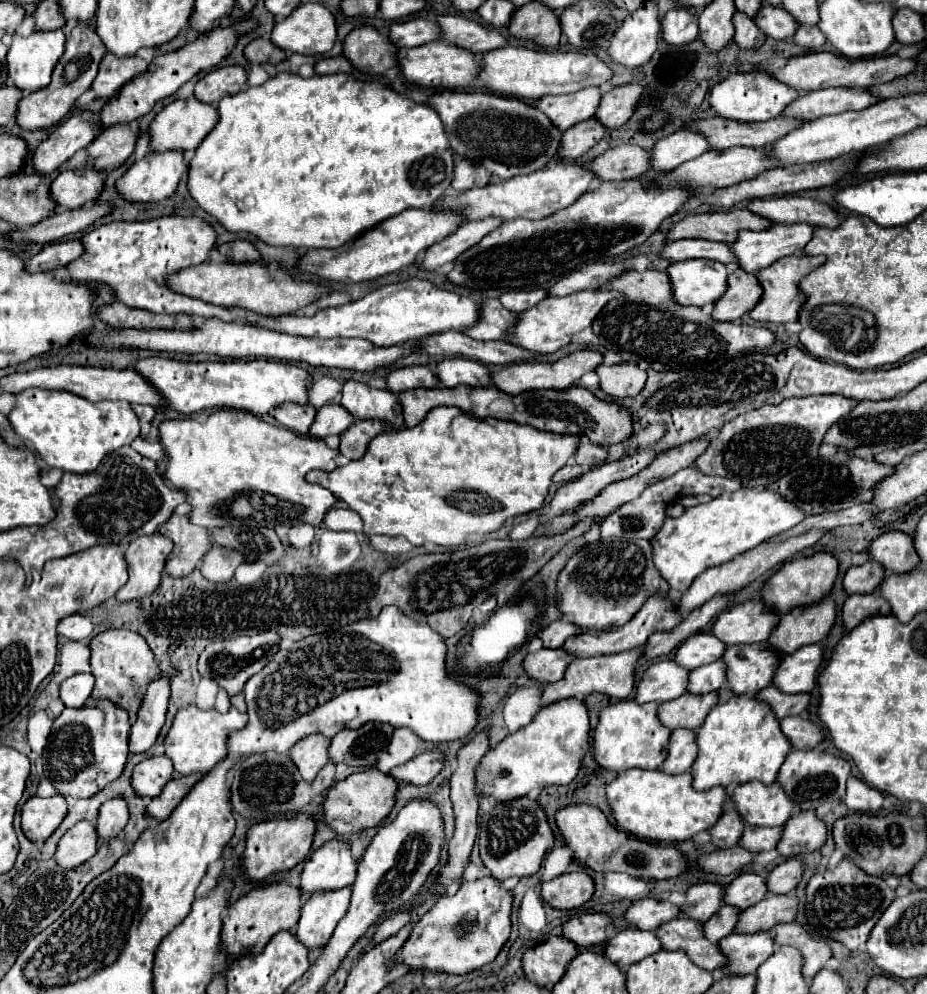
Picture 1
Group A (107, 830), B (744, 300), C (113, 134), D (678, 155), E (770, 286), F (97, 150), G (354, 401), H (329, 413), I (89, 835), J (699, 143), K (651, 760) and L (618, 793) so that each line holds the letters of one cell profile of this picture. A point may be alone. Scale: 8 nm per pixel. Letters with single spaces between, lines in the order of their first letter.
A
B
C F
D J
E
G
H
I
K
L

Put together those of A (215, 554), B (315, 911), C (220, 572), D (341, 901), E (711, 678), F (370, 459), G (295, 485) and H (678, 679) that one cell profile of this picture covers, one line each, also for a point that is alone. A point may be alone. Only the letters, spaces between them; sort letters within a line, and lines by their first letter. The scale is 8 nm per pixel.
A C
B D
E
F
G
H

